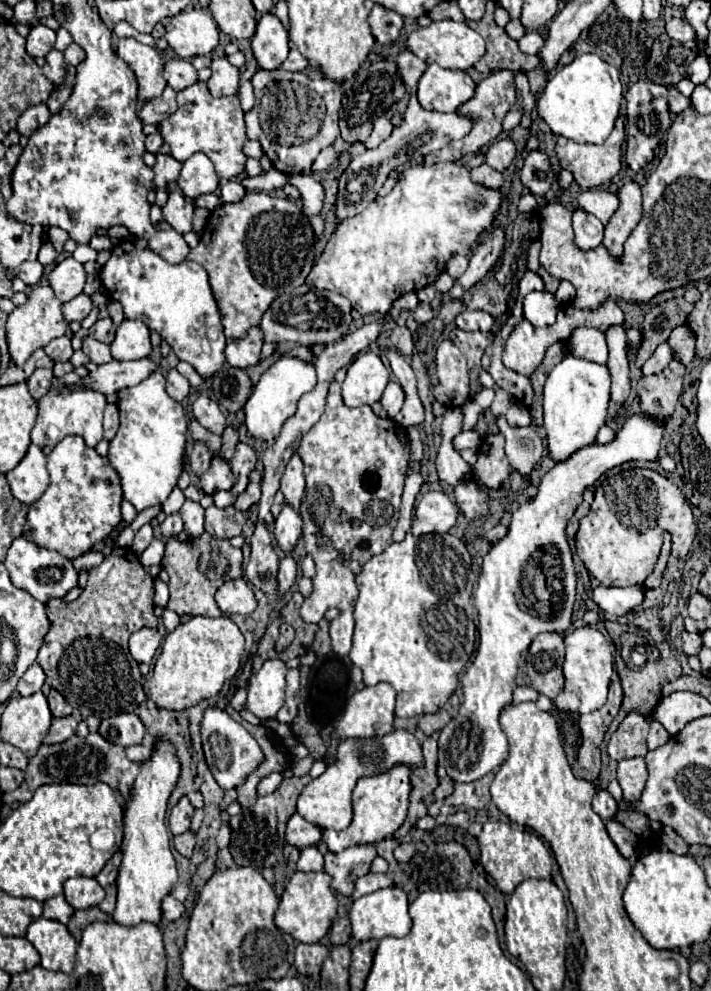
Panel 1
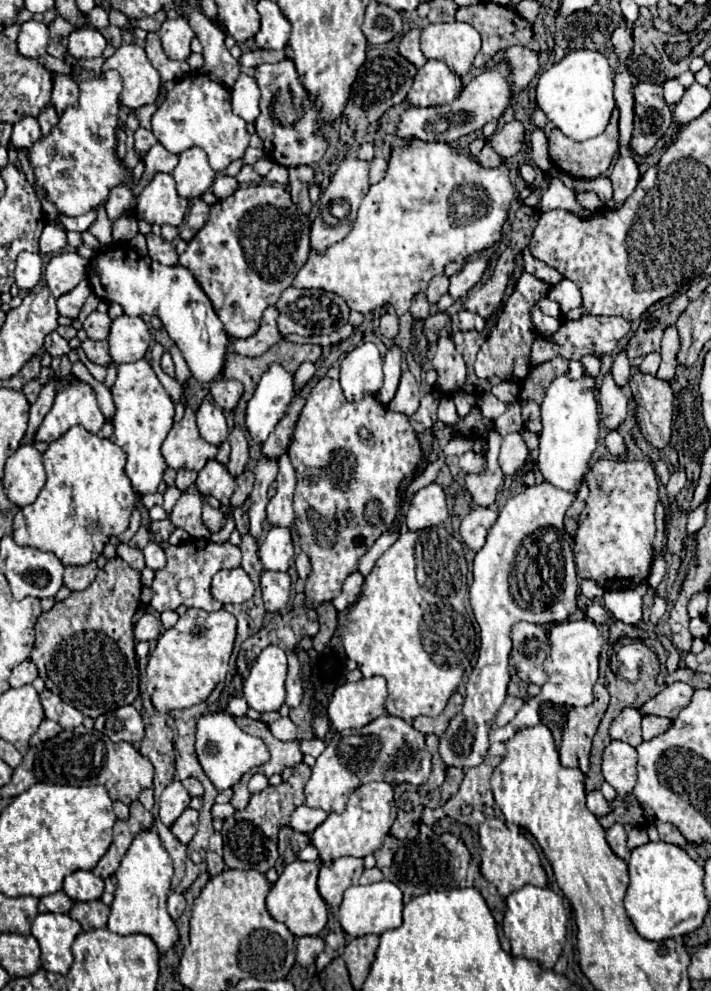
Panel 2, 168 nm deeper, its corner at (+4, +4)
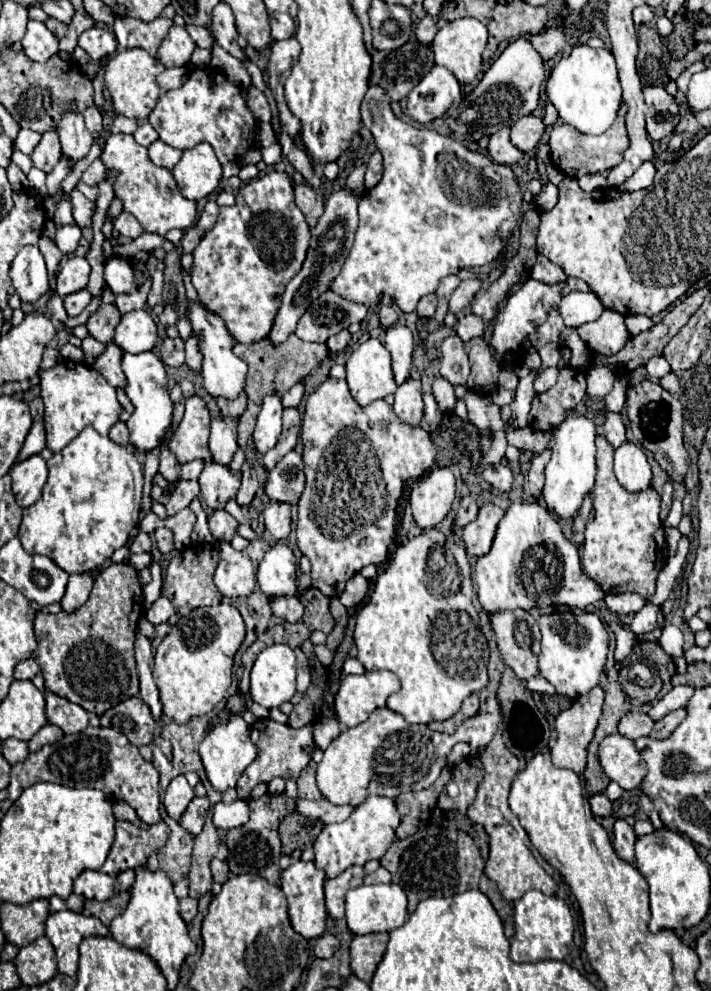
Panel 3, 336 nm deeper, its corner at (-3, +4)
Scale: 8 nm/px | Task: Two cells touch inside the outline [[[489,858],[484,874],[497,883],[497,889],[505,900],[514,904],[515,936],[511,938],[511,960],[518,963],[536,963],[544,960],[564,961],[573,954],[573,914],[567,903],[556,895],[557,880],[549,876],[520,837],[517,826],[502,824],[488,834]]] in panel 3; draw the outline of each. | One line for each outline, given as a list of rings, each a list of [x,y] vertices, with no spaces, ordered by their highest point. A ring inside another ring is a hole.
[[[502,824],[495,826],[495,829],[488,834],[489,858],[485,864],[484,874],[497,883],[497,889],[505,900],[514,904],[520,900],[529,890],[540,890],[547,896],[556,895],[557,880],[555,876],[549,876],[543,866],[537,862],[537,858],[528,848],[525,838],[520,837],[517,826]]]
[[[529,890],[515,902],[513,908],[515,936],[511,938],[511,960],[518,963],[536,963],[544,960],[564,961],[573,954],[573,914],[567,903],[557,895],[547,896],[540,890]]]

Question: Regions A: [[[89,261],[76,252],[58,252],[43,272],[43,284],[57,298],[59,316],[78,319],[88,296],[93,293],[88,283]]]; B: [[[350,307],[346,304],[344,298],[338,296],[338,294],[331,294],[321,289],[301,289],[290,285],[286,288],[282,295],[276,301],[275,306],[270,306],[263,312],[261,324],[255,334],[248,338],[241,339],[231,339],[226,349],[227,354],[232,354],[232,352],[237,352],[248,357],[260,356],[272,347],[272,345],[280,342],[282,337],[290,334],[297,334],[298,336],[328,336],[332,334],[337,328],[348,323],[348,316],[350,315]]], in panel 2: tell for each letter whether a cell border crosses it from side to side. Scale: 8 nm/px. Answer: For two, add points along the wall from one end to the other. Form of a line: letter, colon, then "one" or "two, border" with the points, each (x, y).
A: two, border (86, 279), (82, 279), (72, 289), (57, 299)
B: two, border (275, 306), (276, 326), (282, 336)

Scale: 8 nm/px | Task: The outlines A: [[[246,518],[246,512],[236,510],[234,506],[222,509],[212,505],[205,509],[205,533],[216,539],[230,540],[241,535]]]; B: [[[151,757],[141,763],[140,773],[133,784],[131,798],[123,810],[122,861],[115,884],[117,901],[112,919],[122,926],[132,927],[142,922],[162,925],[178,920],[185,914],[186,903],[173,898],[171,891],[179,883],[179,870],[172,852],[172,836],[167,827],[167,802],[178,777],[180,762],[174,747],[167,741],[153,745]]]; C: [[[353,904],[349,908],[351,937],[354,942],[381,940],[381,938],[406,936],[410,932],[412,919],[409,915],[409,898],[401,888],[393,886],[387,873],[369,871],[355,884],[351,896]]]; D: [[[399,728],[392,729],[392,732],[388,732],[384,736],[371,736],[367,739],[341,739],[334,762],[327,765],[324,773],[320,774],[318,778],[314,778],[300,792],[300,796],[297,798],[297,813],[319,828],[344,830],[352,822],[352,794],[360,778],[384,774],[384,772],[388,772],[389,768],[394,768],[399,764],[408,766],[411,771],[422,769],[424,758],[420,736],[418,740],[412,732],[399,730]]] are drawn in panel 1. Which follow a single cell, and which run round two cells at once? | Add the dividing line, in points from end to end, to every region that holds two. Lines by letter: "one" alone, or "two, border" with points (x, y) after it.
A: one
B: two, border (170, 895), (166, 895), (160, 904), (163, 921)
C: two, border (392, 885), (365, 893), (353, 900)
D: one

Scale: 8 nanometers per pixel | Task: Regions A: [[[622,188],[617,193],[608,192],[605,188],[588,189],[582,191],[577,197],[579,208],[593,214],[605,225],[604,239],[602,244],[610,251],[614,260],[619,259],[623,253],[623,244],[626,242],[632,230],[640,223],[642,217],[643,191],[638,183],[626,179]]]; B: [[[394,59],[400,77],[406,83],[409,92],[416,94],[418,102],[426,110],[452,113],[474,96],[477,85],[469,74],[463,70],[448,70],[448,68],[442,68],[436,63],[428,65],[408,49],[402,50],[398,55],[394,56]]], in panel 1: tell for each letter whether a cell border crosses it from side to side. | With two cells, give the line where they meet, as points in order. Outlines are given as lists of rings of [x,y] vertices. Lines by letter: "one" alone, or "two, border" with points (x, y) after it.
A: two, border (617, 193), (617, 208), (604, 224)
B: two, border (429, 65), (419, 77), (414, 92)

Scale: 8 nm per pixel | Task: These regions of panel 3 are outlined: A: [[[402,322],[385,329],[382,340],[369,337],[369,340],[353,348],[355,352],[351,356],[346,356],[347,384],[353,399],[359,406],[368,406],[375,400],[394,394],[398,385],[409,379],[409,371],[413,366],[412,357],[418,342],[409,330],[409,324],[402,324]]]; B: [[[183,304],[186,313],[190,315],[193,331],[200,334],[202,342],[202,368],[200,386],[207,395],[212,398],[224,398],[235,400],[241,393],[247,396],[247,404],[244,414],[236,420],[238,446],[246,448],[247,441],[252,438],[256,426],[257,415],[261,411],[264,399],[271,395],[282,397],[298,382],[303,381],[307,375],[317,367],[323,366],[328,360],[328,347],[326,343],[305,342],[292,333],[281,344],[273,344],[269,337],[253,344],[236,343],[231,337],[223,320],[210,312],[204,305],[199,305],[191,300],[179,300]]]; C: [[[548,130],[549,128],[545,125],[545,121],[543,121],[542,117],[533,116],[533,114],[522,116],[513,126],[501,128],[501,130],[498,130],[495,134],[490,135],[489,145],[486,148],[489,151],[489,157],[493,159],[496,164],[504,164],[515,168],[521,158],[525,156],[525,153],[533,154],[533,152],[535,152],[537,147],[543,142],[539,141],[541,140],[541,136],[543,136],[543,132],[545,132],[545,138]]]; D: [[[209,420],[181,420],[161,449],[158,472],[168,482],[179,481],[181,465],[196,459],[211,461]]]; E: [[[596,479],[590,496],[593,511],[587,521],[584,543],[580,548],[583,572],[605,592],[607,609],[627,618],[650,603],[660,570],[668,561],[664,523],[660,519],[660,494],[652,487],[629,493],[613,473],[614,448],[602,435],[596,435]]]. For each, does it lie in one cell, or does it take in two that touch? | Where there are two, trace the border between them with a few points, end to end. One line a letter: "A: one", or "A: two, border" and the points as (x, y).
A: two, border (382, 339), (383, 345), (390, 355), (392, 374), (397, 385)
B: two, border (236, 343), (232, 347), (232, 351), (244, 361), (247, 367), (243, 387), (244, 392)
C: two, border (510, 127), (510, 141), (524, 153)
D: two, border (169, 439), (167, 443), (168, 450), (182, 464)
E: two, border (606, 595), (608, 593), (631, 591), (637, 593), (646, 603)

